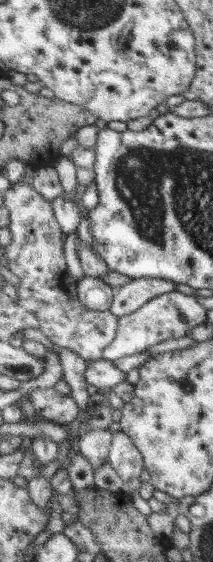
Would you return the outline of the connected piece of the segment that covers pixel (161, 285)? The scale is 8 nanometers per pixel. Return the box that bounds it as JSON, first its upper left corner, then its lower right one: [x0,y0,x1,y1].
[111,278,177,318]

